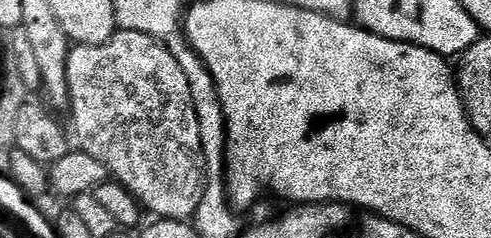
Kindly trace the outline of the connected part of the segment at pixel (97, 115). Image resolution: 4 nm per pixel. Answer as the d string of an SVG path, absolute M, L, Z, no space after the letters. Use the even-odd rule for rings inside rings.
M121 30L114 33L108 42L100 46L84 46L79 44L71 47L68 54L68 90L70 91L70 106L68 115L74 123L72 136L77 147L83 152L92 154L96 162L107 168L111 177L123 184L127 190L138 199L147 213L155 212L155 217L164 220L189 221L194 215L196 206L200 206L200 198L204 198L204 186L206 185L206 163L204 162L204 150L200 146L200 122L196 122L196 106L192 102L192 90L188 90L188 78L184 78L184 70L180 70L180 62L172 58L172 54L158 40L153 40L148 34L139 32L123 32Z

